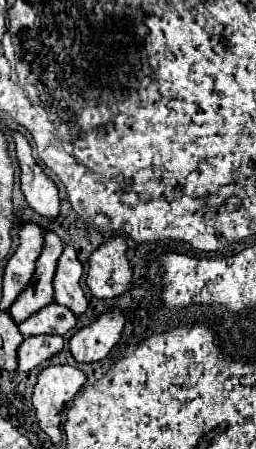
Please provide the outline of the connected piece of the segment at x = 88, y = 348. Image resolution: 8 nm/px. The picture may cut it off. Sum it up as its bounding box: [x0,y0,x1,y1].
[70,309,124,363]

